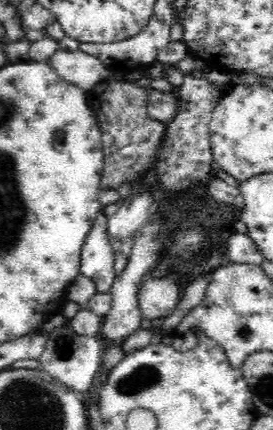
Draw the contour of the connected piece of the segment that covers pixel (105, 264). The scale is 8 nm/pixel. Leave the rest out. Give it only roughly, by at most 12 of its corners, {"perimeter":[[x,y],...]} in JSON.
{"perimeter":[[101,211],[86,235],[80,274],[110,291],[116,252]]}

